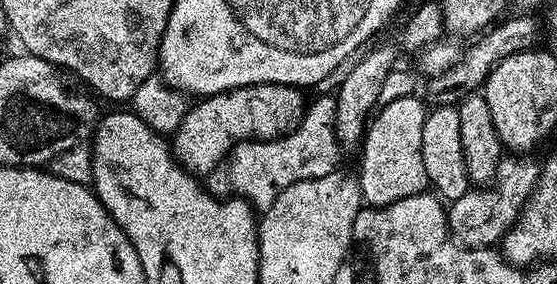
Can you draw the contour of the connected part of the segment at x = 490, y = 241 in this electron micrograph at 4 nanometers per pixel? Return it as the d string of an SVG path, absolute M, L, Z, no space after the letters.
M505 155L502 156L497 173L493 180L484 187L473 187L455 199L448 206L449 229L457 238L460 245L465 245L469 249L487 249L496 246L504 237L505 232L517 221L517 216L523 211L527 199L532 195L533 189L537 185L537 175L539 172L538 162L532 161L529 155Z

